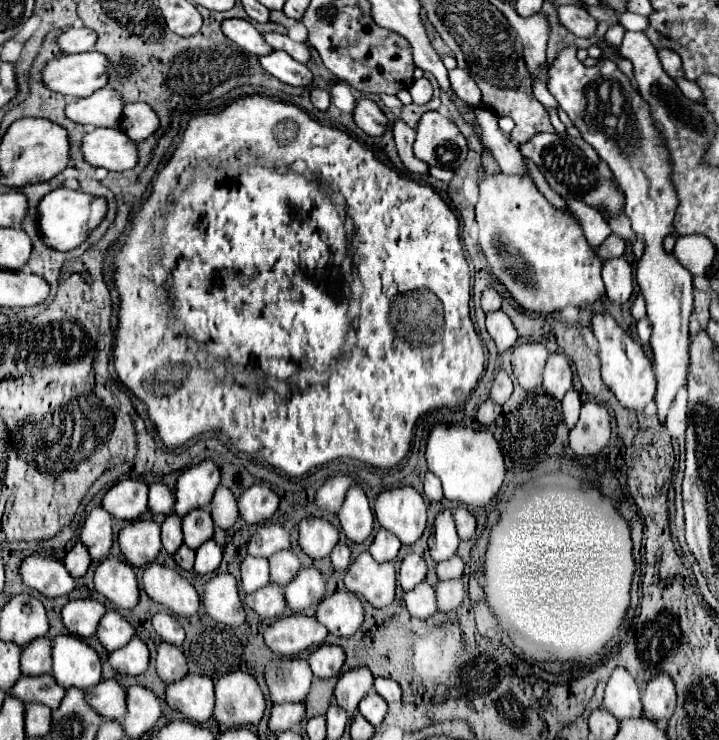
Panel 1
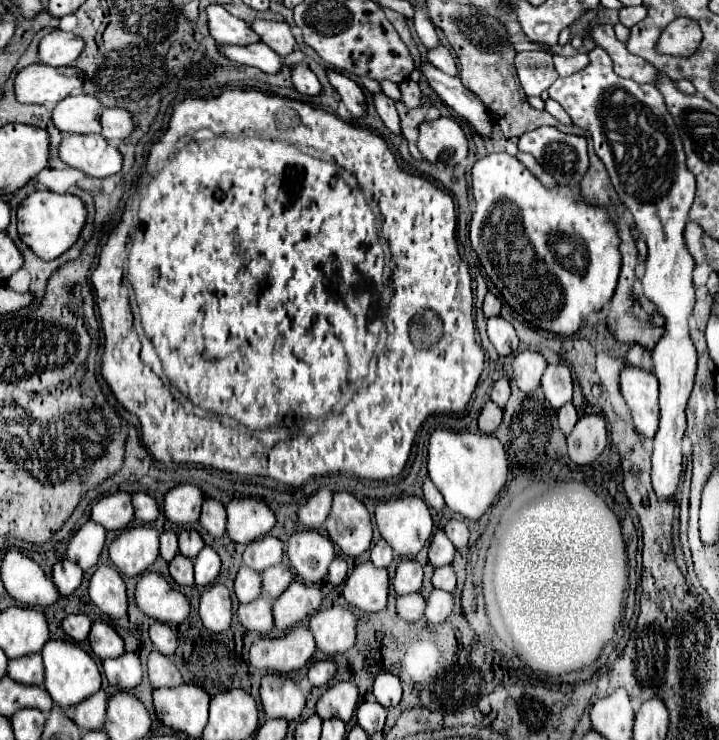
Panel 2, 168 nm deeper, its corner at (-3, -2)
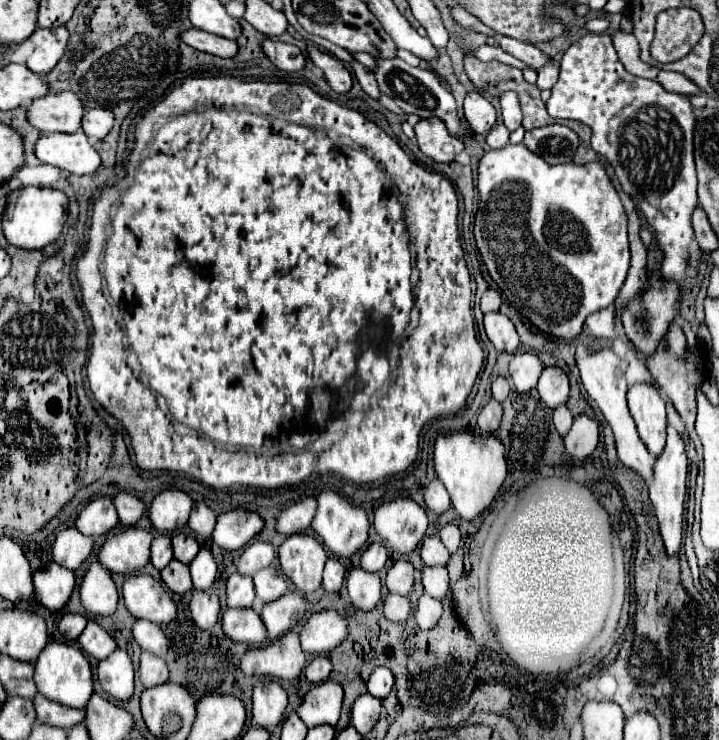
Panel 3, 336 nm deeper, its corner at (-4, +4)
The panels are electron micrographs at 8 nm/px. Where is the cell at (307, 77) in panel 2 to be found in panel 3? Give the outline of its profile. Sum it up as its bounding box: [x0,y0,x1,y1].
[262,38,306,74]

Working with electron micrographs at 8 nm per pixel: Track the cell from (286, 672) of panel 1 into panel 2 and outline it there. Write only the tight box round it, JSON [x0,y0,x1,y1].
[259,674,305,720]

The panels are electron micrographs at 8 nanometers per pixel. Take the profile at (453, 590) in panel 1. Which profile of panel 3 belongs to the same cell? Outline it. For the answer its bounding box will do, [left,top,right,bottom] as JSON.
[416,594,442,630]

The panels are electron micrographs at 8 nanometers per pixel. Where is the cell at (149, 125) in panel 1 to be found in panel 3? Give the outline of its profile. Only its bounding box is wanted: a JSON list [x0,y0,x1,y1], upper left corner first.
[82,108,114,140]

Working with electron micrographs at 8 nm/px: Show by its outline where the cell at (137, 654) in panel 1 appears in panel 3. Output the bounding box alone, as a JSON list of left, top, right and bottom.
[98,650,134,700]

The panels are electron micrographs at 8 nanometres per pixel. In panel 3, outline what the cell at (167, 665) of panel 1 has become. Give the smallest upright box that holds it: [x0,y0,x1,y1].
[140,652,170,688]

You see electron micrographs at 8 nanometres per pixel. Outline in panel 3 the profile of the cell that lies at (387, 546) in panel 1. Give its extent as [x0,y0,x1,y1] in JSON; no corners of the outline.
[360,542,388,572]

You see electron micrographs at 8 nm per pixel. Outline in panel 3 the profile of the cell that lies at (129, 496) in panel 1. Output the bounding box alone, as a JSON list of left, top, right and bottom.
[76,496,118,536]

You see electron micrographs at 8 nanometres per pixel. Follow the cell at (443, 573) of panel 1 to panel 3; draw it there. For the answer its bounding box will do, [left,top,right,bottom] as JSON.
[422,566,448,598]

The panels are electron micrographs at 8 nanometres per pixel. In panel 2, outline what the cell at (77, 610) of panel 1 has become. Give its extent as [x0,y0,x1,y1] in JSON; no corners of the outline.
[61,614,91,642]

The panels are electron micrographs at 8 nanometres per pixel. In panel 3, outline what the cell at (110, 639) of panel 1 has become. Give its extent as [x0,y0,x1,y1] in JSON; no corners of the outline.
[78,622,116,660]

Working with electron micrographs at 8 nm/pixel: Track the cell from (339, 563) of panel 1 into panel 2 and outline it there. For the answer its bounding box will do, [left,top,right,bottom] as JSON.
[327,556,347,586]

